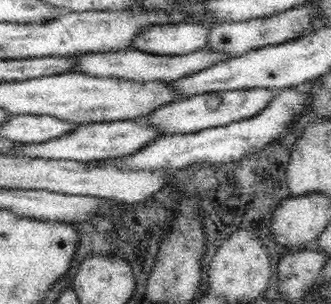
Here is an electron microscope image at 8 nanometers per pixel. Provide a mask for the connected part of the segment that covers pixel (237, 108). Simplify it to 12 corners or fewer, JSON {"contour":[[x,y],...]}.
{"contour":[[273,89],[193,95],[144,122],[167,135],[227,126],[259,114]]}

